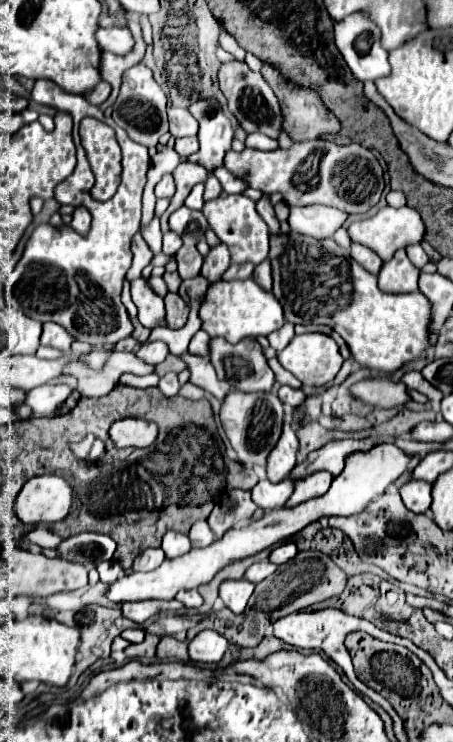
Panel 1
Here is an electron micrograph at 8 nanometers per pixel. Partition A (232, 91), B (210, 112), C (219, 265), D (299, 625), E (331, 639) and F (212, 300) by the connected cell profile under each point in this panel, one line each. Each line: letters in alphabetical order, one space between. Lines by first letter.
A
B
C
D E
F

